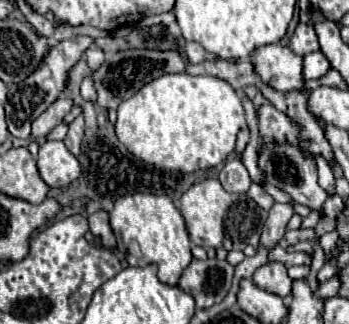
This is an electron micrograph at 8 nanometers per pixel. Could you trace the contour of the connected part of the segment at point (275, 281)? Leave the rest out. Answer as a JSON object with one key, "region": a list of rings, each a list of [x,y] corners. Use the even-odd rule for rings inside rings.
{"region":[[[271,261],[271,263],[265,263],[263,267],[259,267],[253,273],[253,283],[279,297],[287,297],[291,293],[291,279],[287,275],[287,267],[277,261]]]}

